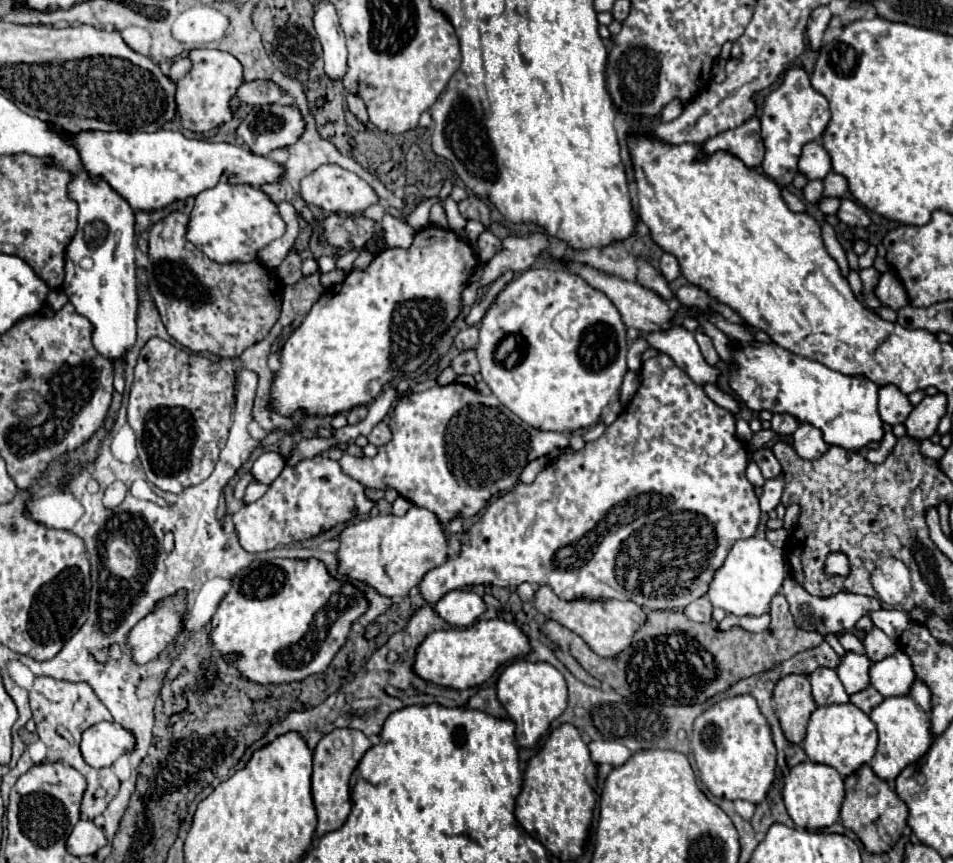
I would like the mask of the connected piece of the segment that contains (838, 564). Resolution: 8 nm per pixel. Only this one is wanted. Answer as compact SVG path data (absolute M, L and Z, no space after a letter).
M834 552L828 556L826 562L826 572L832 576L846 576L848 574L848 564L846 564L846 556L842 556L842 552Z

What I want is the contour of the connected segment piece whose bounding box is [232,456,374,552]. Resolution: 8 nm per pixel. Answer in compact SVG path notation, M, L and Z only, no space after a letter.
M314 456L302 460L302 464L296 464L294 468L284 468L260 500L242 506L232 518L246 552L268 552L276 546L320 536L338 524L346 524L352 518L370 512L372 506L374 502L364 496L364 486L350 480L350 476L338 468L338 462L326 456Z

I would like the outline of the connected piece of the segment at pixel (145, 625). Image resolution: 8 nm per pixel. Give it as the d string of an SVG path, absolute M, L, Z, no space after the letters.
M184 590L160 600L156 608L126 634L126 646L132 652L132 660L136 664L148 664L150 660L158 658L158 654L168 650L168 646L174 644L184 628L184 612Z

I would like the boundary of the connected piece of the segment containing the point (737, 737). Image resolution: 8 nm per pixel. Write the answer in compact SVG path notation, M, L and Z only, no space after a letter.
M754 696L720 700L698 716L694 722L692 752L702 784L718 798L760 804L774 782L776 748L770 736L770 726L766 724Z

